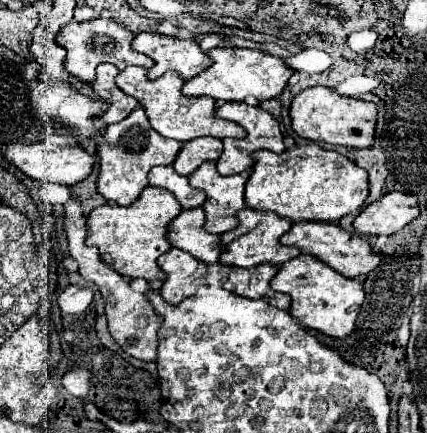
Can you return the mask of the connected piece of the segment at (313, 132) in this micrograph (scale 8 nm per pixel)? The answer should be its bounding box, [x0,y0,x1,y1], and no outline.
[290,87,376,147]

